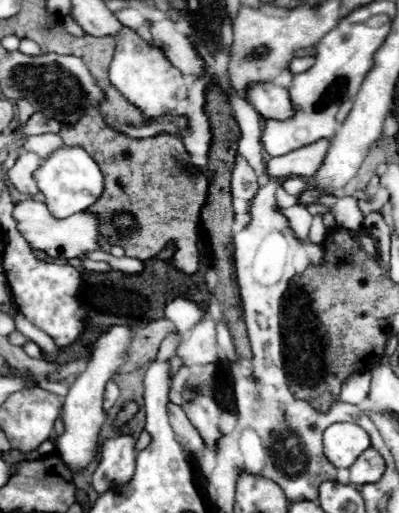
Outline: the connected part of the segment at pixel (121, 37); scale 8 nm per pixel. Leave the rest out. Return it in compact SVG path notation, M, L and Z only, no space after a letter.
M122 27L118 35L114 35L114 39L116 39L116 49L110 65L110 81L116 85L116 89L130 103L140 107L148 119L166 114L185 117L188 107L188 89L184 77L176 67L172 67L172 63L160 51L160 47L144 41L130 27Z

